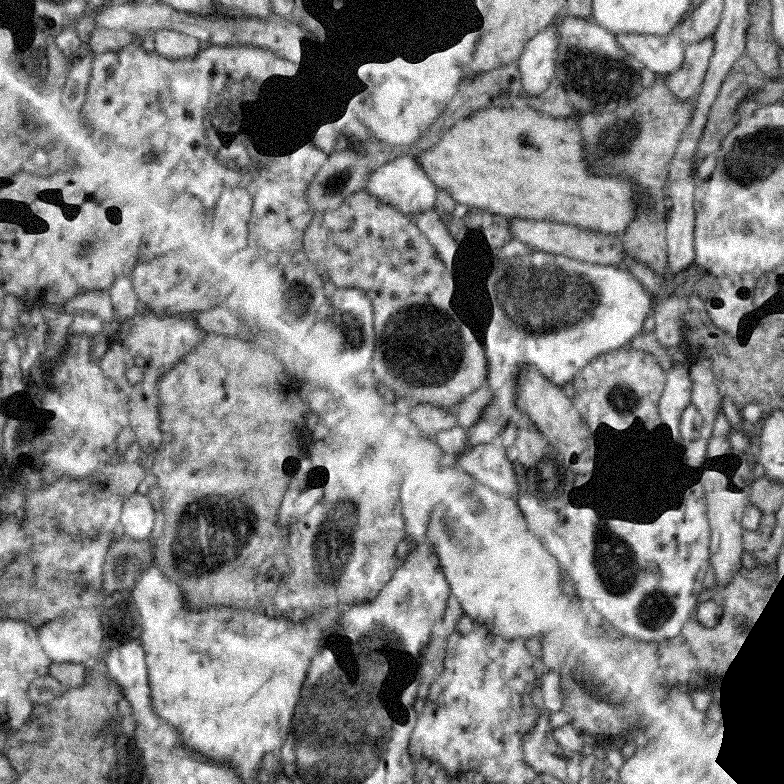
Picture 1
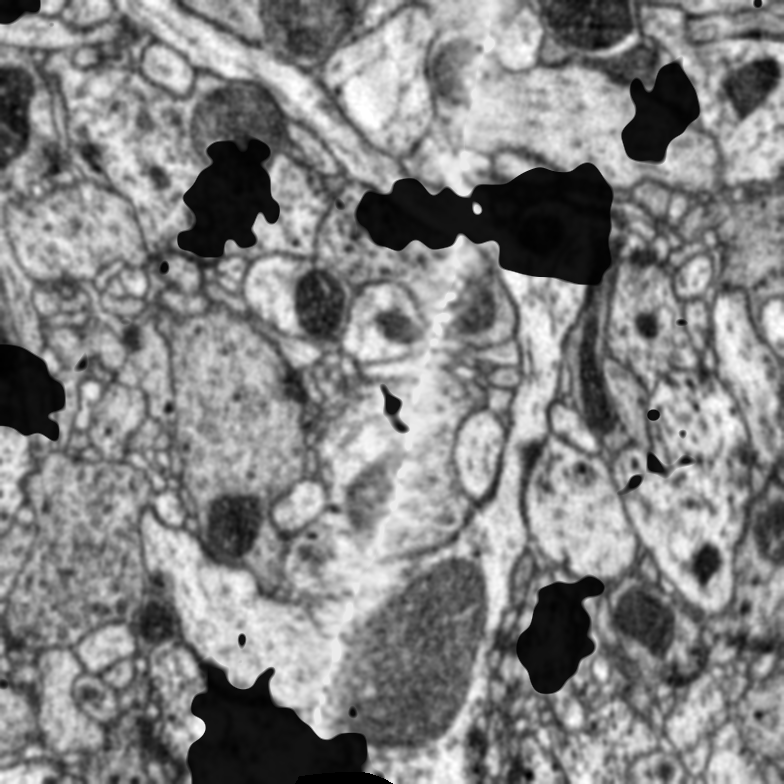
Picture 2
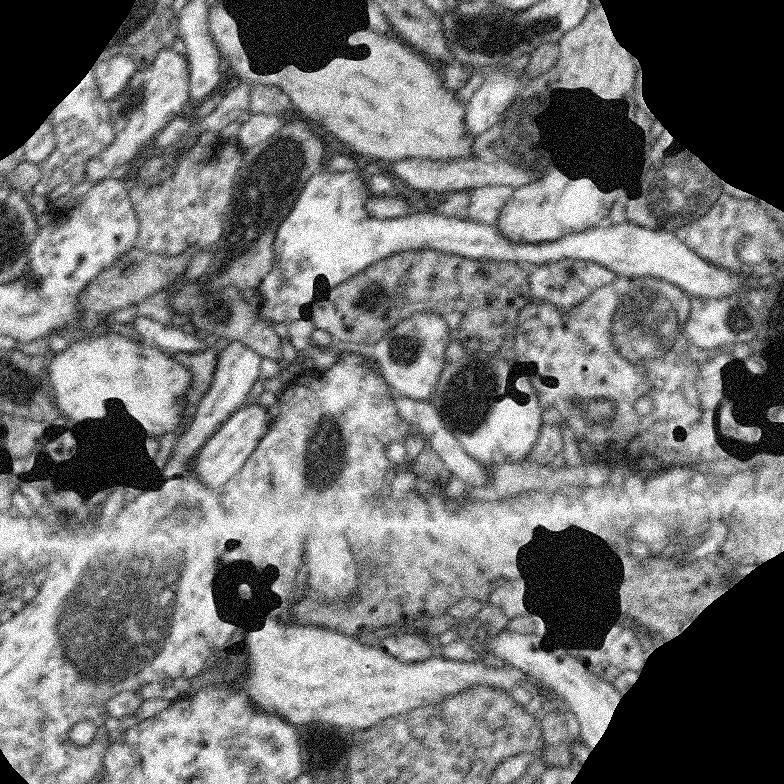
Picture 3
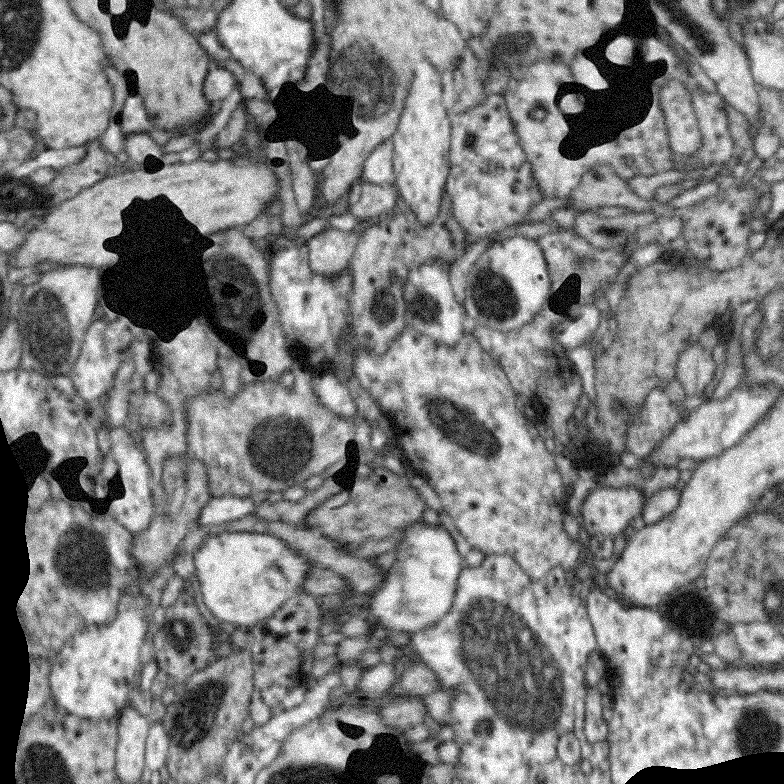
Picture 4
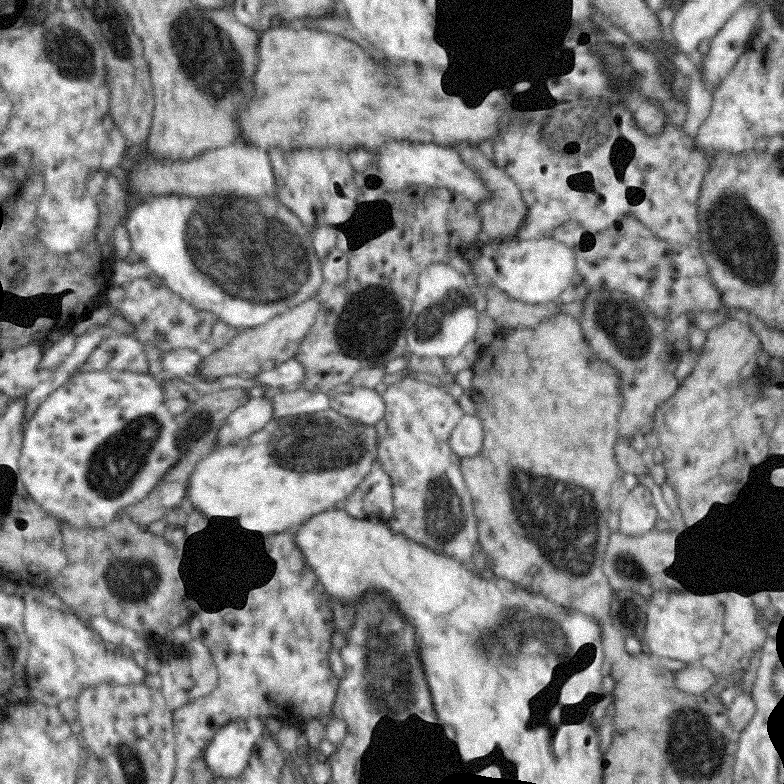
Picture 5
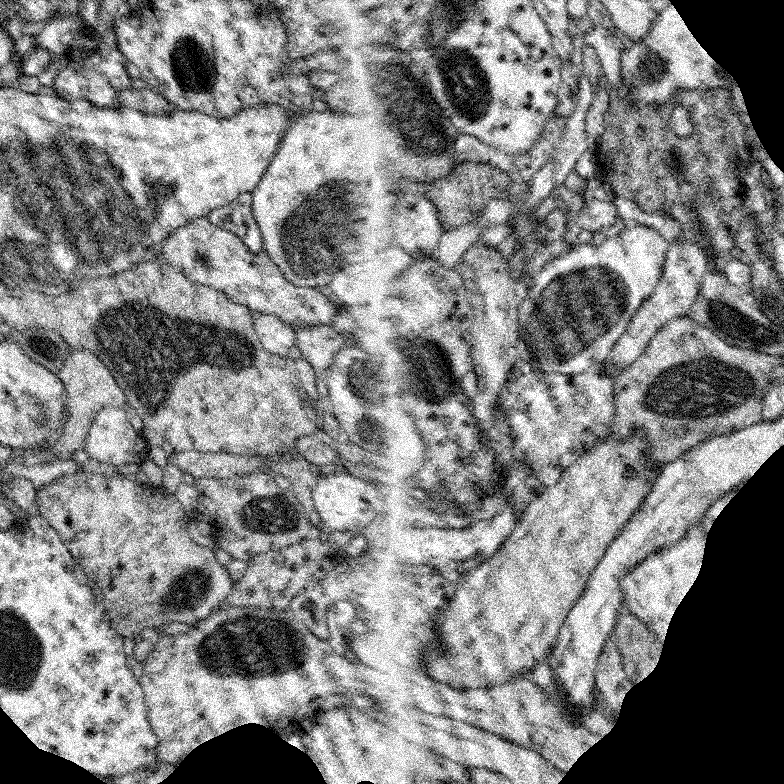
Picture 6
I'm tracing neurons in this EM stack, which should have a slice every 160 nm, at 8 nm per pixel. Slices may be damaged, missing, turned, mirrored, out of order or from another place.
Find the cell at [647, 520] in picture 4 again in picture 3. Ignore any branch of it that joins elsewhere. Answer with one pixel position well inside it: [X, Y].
[410, 647]

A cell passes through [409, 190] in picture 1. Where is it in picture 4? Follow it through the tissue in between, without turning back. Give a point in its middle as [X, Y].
[378, 167]

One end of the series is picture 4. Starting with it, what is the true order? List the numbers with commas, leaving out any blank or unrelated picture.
4, 3, 2, 1, 5, 6

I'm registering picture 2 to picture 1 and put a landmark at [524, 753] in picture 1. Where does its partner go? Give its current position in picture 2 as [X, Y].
[575, 705]

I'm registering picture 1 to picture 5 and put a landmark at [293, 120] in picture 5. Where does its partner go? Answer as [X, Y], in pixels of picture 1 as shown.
[510, 185]

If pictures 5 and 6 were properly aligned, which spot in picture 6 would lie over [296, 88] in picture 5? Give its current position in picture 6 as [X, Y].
[623, 443]

